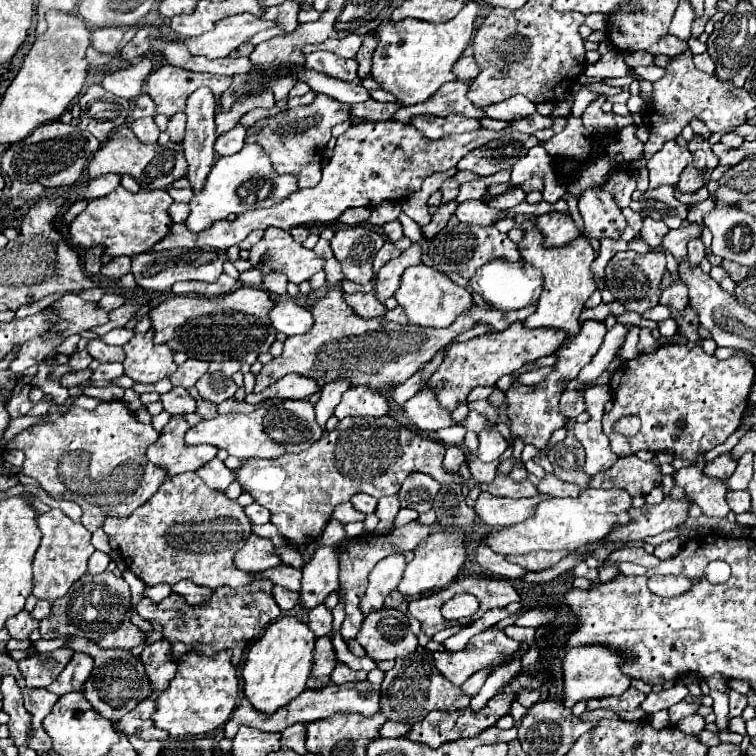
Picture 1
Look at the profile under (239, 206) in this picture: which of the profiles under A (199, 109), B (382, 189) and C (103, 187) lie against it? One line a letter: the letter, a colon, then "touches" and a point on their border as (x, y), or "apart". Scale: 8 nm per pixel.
A: touches (205, 178)
B: touches (270, 205)
C: apart

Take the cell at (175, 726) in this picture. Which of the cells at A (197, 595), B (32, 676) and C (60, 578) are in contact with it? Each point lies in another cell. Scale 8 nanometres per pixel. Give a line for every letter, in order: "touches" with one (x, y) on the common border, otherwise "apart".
A: apart
B: apart
C: apart

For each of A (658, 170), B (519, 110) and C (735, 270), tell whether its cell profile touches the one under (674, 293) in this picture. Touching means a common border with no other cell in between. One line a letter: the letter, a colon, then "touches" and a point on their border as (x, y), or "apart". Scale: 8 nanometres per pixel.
A: apart
B: apart
C: apart

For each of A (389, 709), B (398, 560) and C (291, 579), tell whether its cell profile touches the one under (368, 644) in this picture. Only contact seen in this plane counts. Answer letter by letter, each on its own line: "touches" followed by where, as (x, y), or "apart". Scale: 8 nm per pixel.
A: touches (408, 655)
B: touches (375, 610)
C: apart

